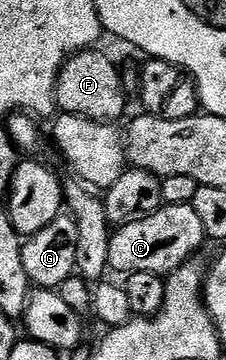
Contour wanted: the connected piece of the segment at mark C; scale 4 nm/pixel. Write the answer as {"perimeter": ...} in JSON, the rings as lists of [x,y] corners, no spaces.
{"perimeter":[[[162,204],[159,211],[149,213],[135,223],[114,228],[111,233],[111,251],[109,267],[115,274],[174,273],[179,266],[186,264],[189,257],[207,238],[203,231],[203,222],[195,215],[192,205]]]}

